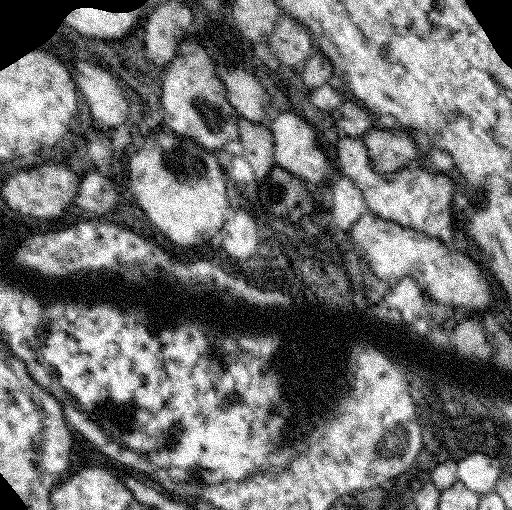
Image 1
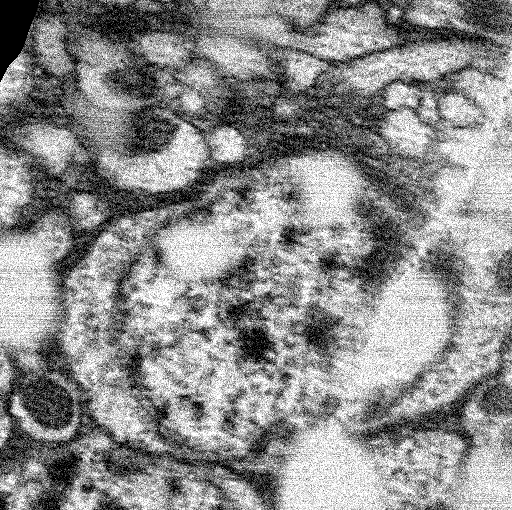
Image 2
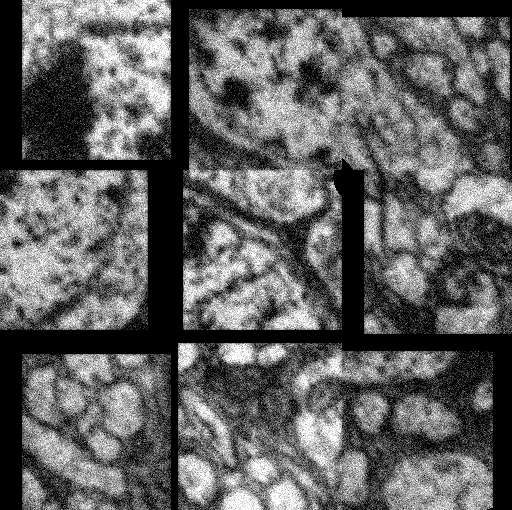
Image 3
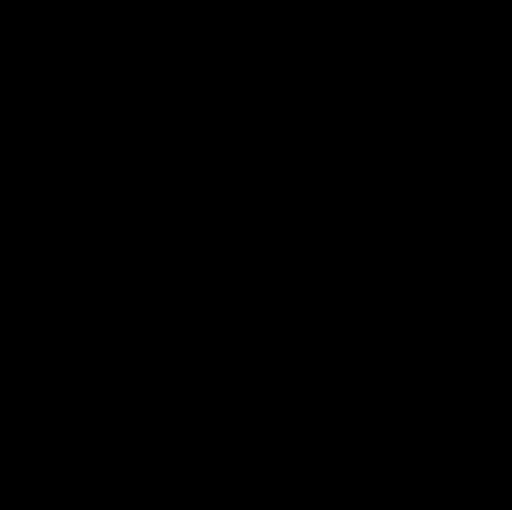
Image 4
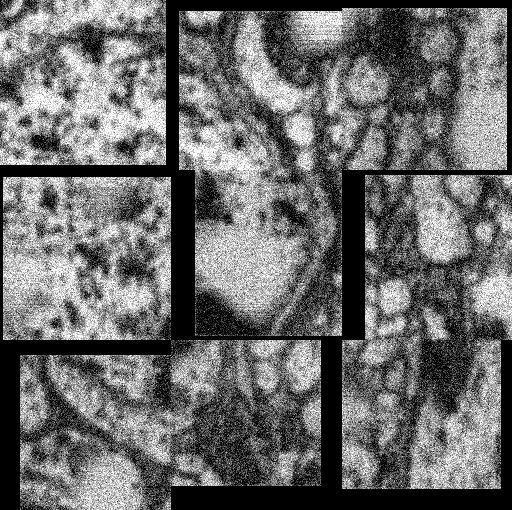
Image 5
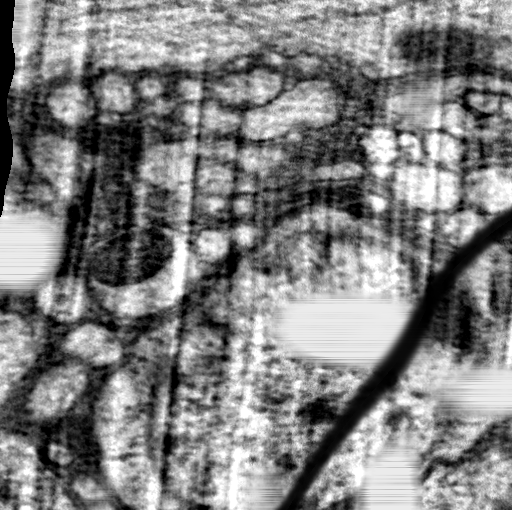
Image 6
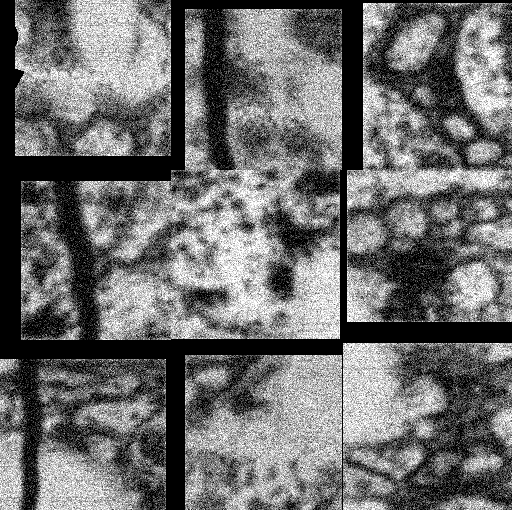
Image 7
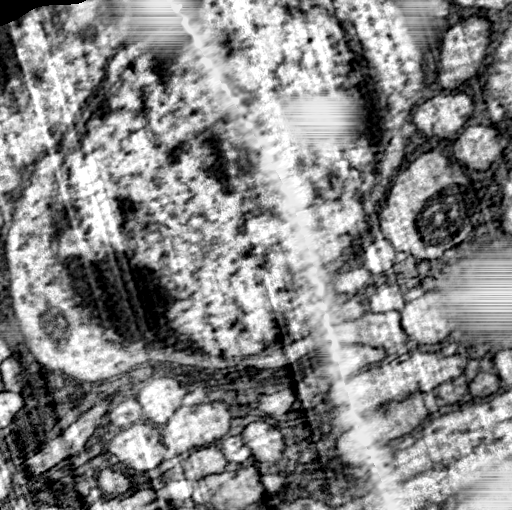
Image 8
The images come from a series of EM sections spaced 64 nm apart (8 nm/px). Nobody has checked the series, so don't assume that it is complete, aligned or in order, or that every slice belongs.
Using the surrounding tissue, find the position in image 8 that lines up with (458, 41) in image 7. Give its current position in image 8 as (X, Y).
(418, 70)

